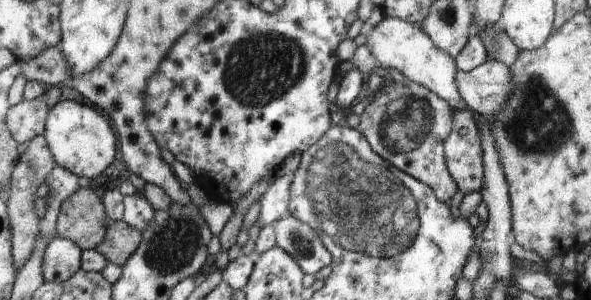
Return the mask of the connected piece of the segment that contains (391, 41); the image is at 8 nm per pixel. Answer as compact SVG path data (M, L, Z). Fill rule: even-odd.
M388 17L367 34L367 45L375 57L377 65L388 69L397 69L410 81L433 91L445 99L452 110L468 109L468 103L460 94L457 85L457 69L453 58L434 45L432 38L418 25L402 21L400 18Z

